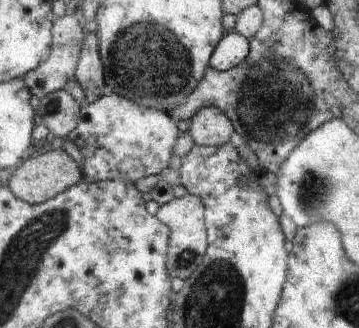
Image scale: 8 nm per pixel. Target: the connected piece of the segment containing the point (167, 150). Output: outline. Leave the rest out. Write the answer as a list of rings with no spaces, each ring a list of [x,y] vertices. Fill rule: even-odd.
[[[111,91],[97,102],[84,103],[83,120],[79,128],[68,137],[73,141],[83,154],[85,177],[92,181],[124,180],[127,182],[137,182],[147,176],[158,175],[165,172],[171,166],[171,160],[175,154],[175,146],[179,142],[181,130],[177,126],[177,121],[171,113],[157,108],[147,108],[141,106],[120,94],[111,94]]]

